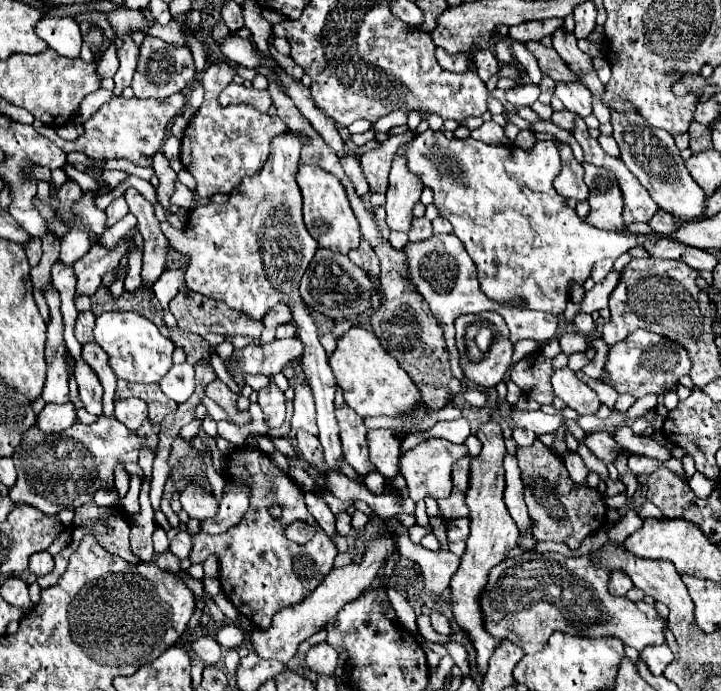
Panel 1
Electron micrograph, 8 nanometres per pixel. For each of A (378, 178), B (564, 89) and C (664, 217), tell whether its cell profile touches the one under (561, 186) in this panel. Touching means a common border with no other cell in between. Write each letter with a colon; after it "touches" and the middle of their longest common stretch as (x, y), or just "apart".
A: apart
B: apart
C: apart

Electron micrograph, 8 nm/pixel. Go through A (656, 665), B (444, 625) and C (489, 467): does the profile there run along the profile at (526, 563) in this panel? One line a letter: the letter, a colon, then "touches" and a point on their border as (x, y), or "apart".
A: touches (653, 644)
B: apart
C: touches (479, 604)

